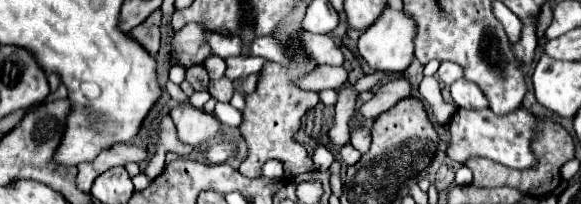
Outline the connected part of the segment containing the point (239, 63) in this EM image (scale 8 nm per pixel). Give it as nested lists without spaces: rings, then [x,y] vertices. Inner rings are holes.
[[[228,57],[228,79],[242,79],[244,75],[258,73],[264,67],[264,57]]]

